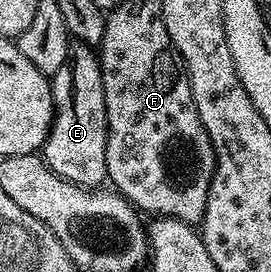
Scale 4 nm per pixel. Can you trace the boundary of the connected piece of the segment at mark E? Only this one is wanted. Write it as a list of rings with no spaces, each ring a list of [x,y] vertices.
[[[68,41],[65,64],[61,64],[61,68],[50,79],[50,84],[55,101],[55,118],[41,151],[43,161],[54,174],[75,186],[102,187],[108,181],[105,162],[107,113],[103,73],[96,47]]]

